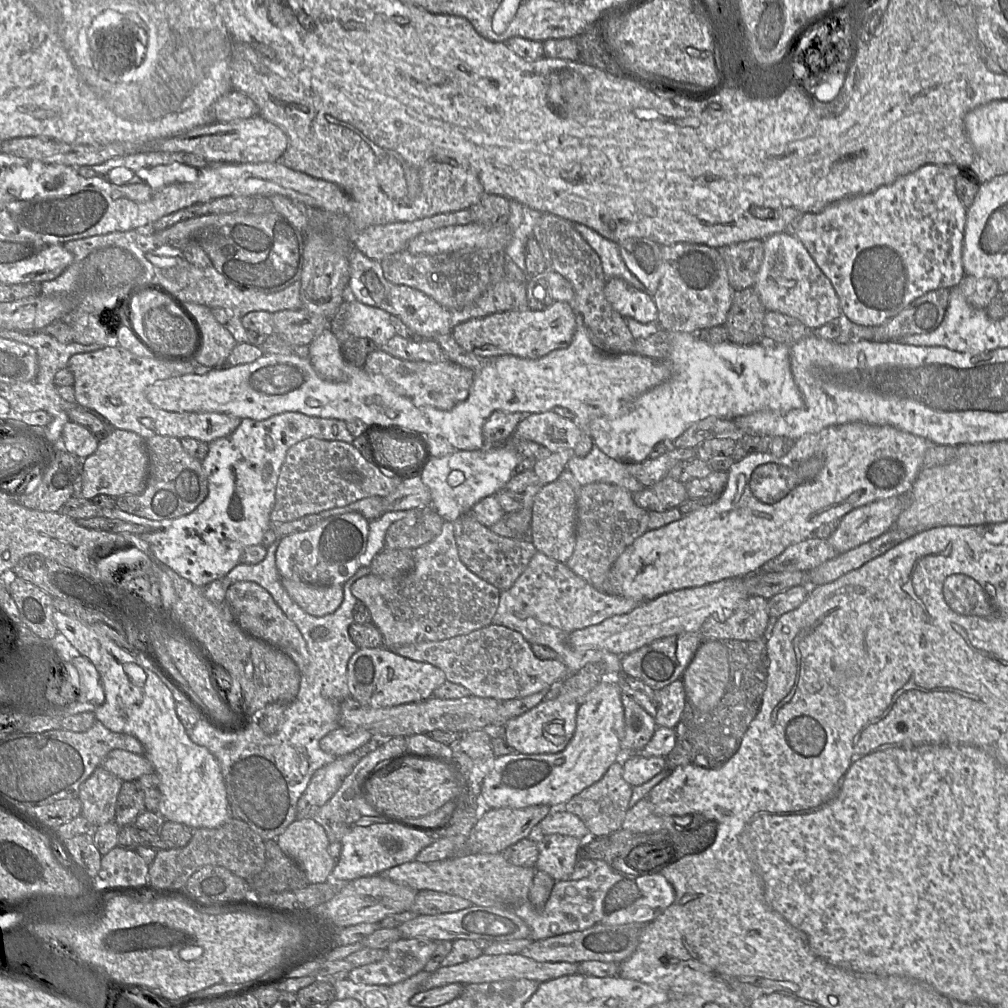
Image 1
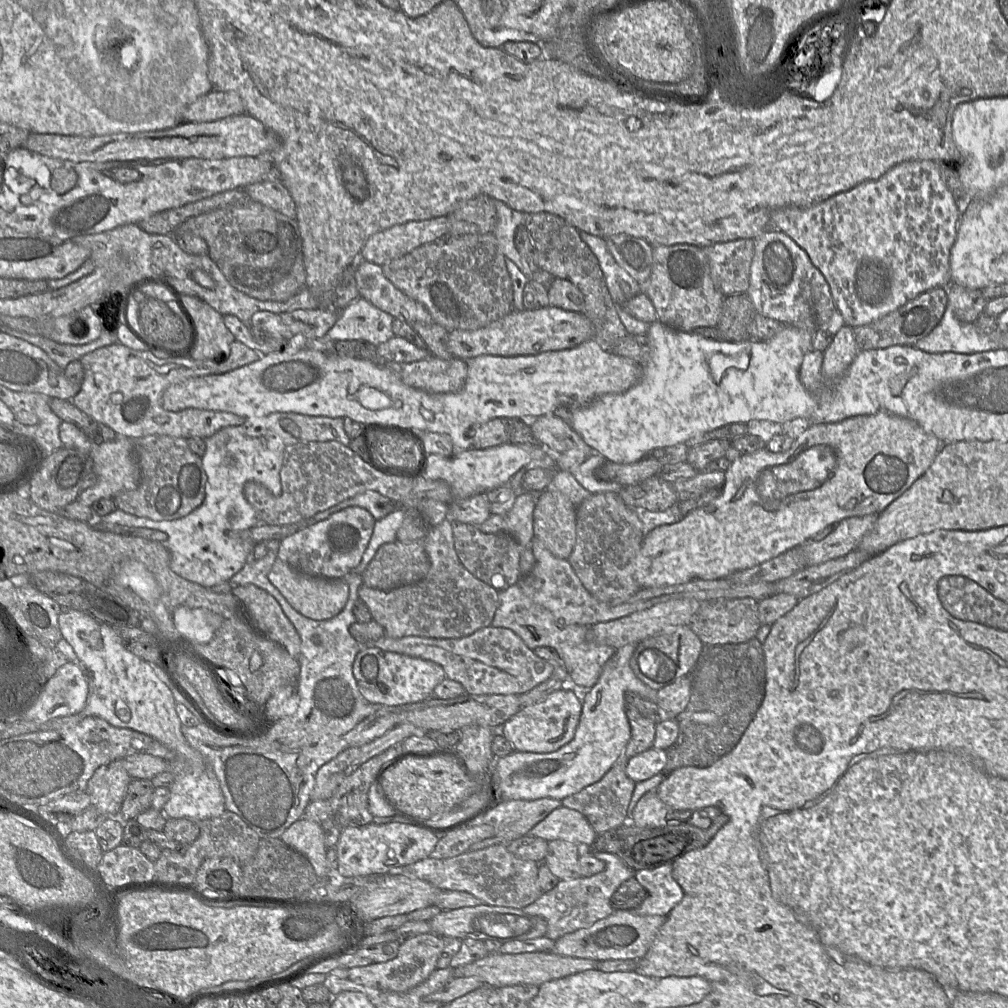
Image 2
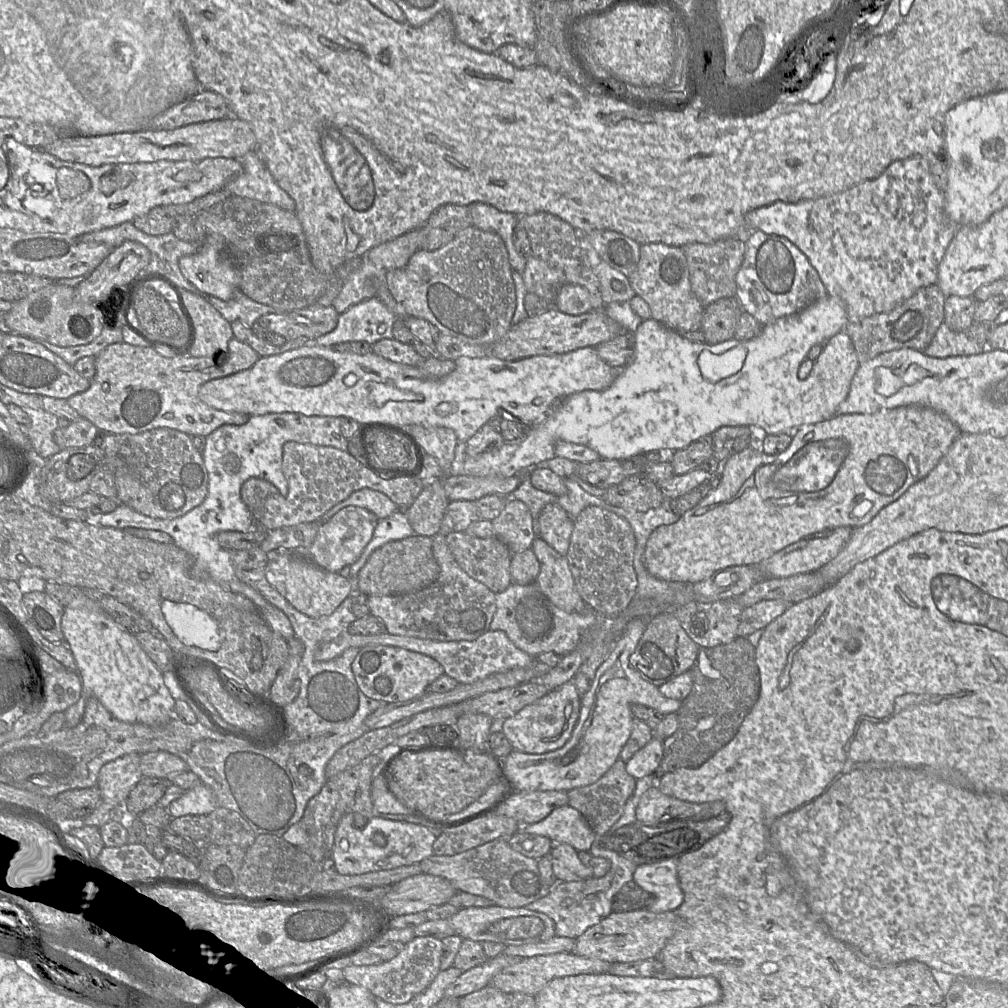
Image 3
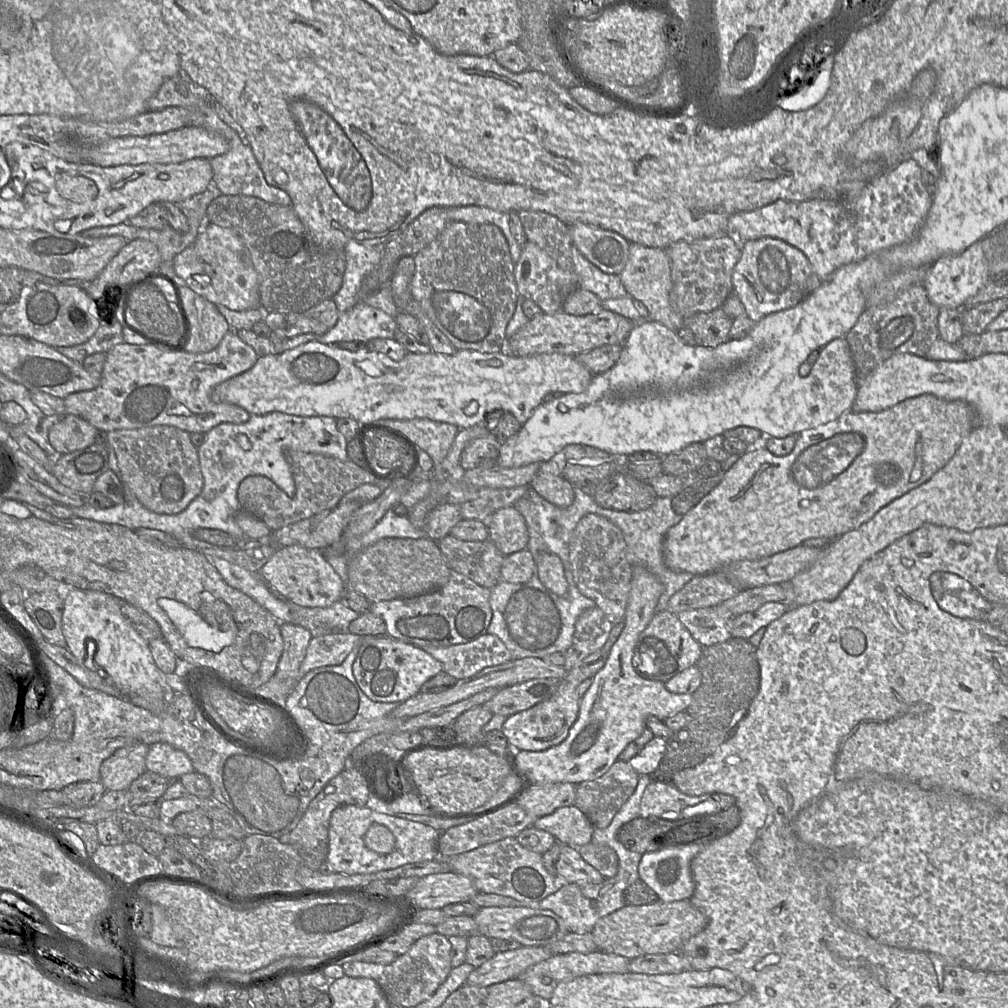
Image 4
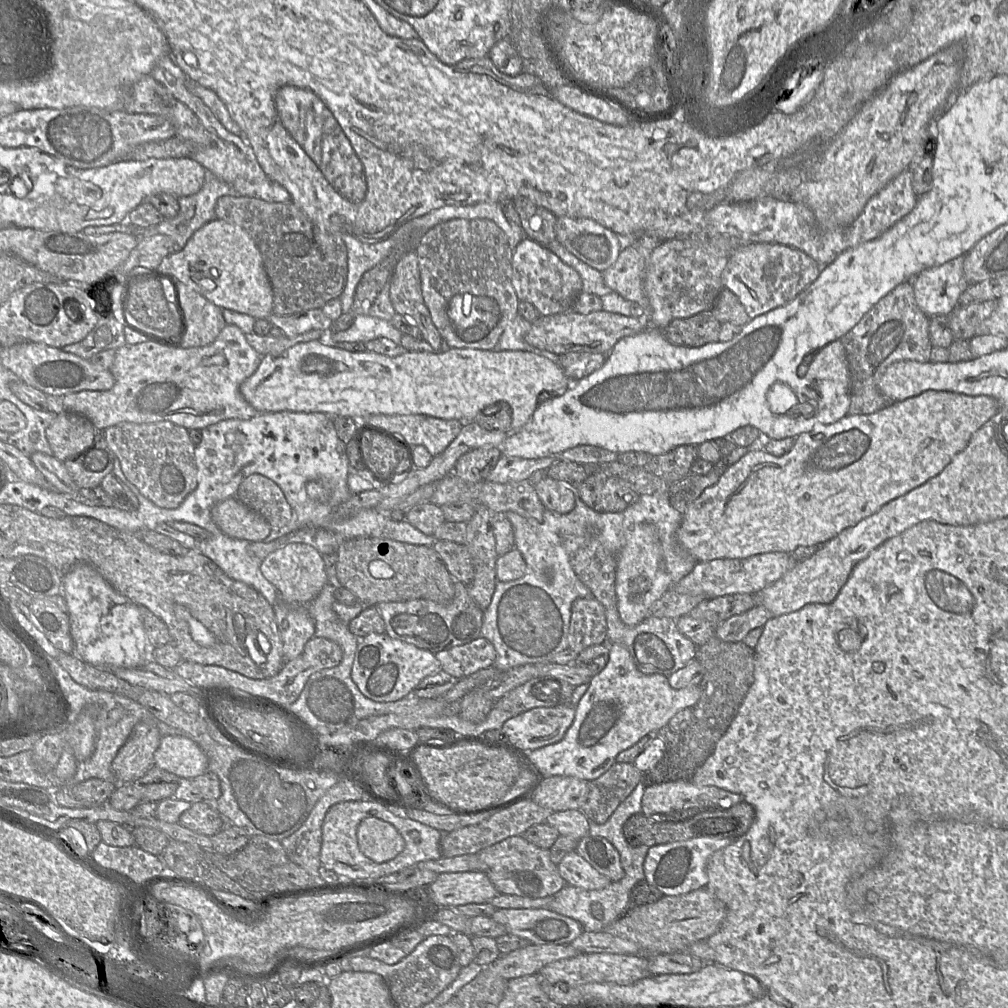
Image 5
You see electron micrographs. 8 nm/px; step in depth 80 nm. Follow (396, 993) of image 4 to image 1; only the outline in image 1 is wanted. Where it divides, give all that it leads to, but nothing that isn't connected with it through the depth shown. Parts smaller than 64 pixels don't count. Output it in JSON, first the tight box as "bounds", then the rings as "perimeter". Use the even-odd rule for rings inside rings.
{"bounds":[349,937,435,985],"perimeter":[[[425,937],[401,938],[384,950],[384,957],[380,961],[354,967],[349,971],[349,979],[367,985],[392,985],[402,982],[424,969],[435,950],[435,942]]]}

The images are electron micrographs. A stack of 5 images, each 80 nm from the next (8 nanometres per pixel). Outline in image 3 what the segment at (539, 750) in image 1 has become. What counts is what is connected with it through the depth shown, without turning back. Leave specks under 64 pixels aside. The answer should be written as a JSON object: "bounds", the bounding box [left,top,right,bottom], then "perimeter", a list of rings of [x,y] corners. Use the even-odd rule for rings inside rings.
{"bounds":[502,681,581,754],"perimeter":[[[569,681],[505,719],[502,733],[515,751],[543,754],[560,749],[569,741],[578,722],[580,703],[581,695],[573,681]]]}

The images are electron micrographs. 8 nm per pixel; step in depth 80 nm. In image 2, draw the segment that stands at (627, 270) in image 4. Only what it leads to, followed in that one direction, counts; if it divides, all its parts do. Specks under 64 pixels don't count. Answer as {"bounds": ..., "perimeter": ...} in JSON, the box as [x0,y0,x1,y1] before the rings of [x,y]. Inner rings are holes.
{"bounds":[645,244,726,331],"perimeter":[[[691,244],[653,245],[652,271],[645,292],[652,301],[659,322],[678,331],[716,327],[726,296],[715,284],[702,247]]]}

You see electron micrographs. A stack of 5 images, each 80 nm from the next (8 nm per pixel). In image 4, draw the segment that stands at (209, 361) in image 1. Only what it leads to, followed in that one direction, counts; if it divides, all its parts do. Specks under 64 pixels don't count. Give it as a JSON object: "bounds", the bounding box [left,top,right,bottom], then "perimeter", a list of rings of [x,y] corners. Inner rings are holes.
{"bounds":[180,286,231,353],"perimeter":[[[180,286],[180,303],[188,320],[188,337],[183,349],[190,353],[205,353],[215,349],[231,330],[216,304]]]}

